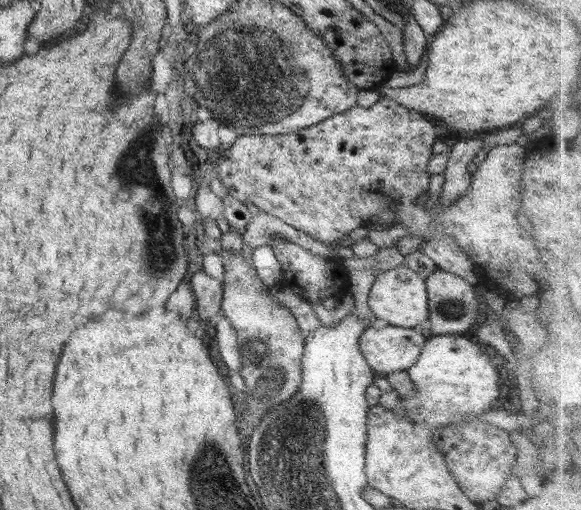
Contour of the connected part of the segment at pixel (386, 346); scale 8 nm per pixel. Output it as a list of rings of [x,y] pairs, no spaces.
[[[387,325],[383,328],[367,327],[359,336],[359,348],[367,365],[377,374],[406,371],[412,367],[426,342],[420,329]]]

